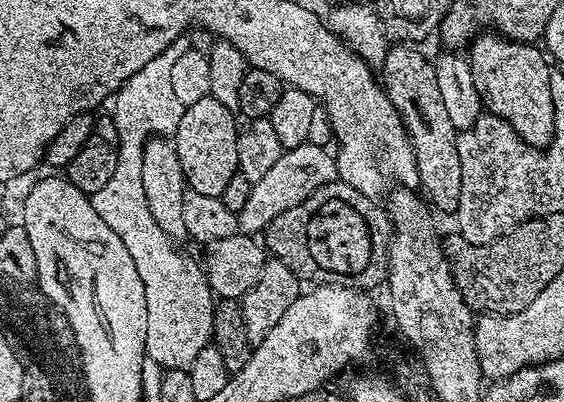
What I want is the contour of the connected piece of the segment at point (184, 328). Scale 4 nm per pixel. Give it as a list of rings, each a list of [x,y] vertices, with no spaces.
[[[178,37],[172,45],[165,47],[165,51],[161,51],[161,55],[157,55],[157,59],[145,63],[133,79],[119,88],[113,98],[113,116],[119,136],[117,168],[101,191],[90,194],[97,215],[101,215],[101,219],[121,235],[121,243],[125,243],[133,264],[137,266],[137,275],[141,275],[147,308],[146,356],[162,365],[164,370],[186,370],[193,359],[197,359],[197,351],[211,341],[216,302],[200,262],[198,265],[175,250],[176,242],[157,227],[157,219],[153,219],[145,199],[145,187],[141,187],[141,159],[147,142],[153,137],[174,138],[181,123],[185,107],[173,92],[171,71],[173,63],[177,63],[177,58],[185,55],[188,48],[188,38]]]

